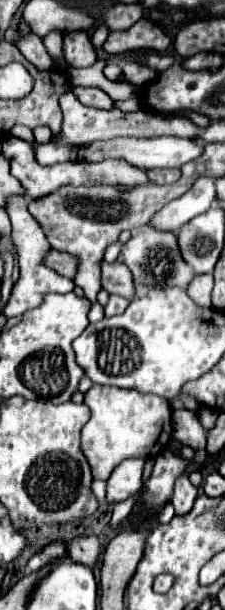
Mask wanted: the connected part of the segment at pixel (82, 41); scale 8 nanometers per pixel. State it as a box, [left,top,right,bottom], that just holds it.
[65,31,97,67]

